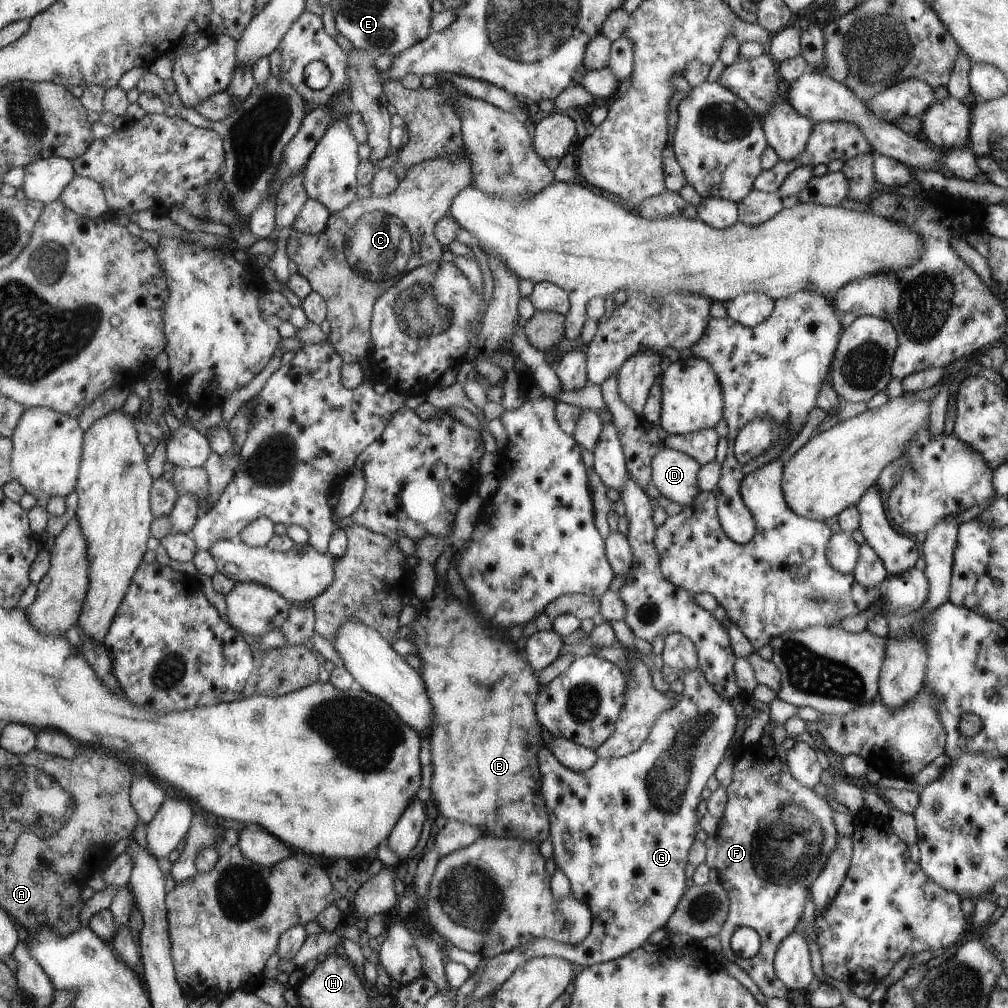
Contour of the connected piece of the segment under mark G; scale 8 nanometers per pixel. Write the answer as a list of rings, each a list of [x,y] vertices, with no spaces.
[[[698,667],[687,669],[675,677],[683,684],[681,700],[656,718],[648,738],[636,751],[617,758],[598,758],[591,768],[583,772],[565,768],[545,745],[537,752],[540,793],[551,821],[552,867],[561,870],[568,878],[569,896],[583,901],[590,908],[591,930],[579,943],[560,943],[543,937],[489,958],[479,970],[477,985],[469,995],[471,1001],[495,992],[511,972],[535,957],[556,956],[578,968],[619,959],[641,946],[653,930],[663,929],[673,914],[686,889],[684,868],[695,836],[695,806],[701,790],[705,788],[705,780],[715,772],[725,756],[735,732],[735,718],[738,717],[731,701],[720,697]]]

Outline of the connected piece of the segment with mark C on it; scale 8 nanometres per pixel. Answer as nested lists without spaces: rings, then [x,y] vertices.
[[[464,152],[457,161],[427,159],[415,163],[406,170],[395,190],[385,196],[369,196],[352,200],[347,207],[329,214],[327,226],[316,235],[306,235],[297,229],[290,232],[286,255],[297,265],[299,273],[313,291],[323,297],[326,304],[326,320],[330,331],[326,340],[332,344],[344,364],[359,363],[367,358],[369,342],[369,316],[377,298],[400,280],[402,272],[439,260],[442,255],[440,241],[434,235],[436,222],[445,215],[451,200],[471,184],[471,162]]]

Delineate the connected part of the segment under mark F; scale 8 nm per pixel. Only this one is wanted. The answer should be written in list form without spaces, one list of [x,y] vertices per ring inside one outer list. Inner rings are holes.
[[[757,742],[739,747],[738,751],[738,758],[732,766],[731,782],[726,786],[726,806],[714,834],[716,859],[713,860],[713,866],[717,873],[717,882],[729,899],[726,919],[716,938],[721,945],[720,952],[727,961],[734,962],[746,972],[764,997],[788,998],[789,988],[776,976],[775,954],[781,940],[794,930],[801,919],[807,890],[811,890],[813,880],[820,875],[827,863],[832,848],[837,844],[838,832],[833,824],[833,811],[827,805],[827,799],[815,795],[812,789],[792,777],[780,748],[765,747]],[[741,926],[753,928],[758,934],[760,947],[752,958],[735,958],[728,946],[731,934]]]

